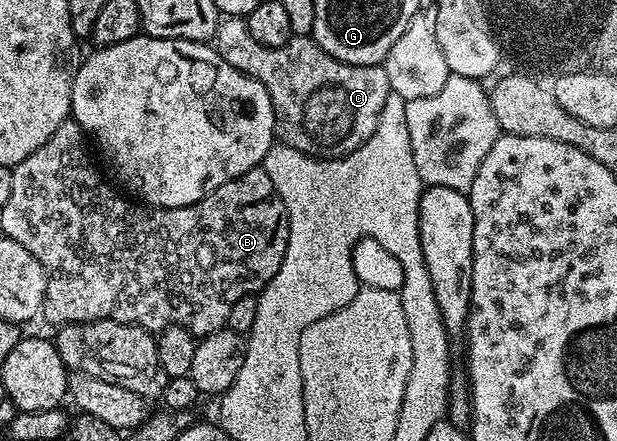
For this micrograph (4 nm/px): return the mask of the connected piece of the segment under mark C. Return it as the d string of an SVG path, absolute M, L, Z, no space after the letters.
M244 17L221 18L214 46L227 63L234 65L234 69L266 85L266 93L270 93L270 101L274 105L279 142L315 159L341 159L343 155L354 153L354 149L366 142L370 133L374 133L382 105L386 105L386 97L392 91L383 66L367 67L338 61L327 55L311 37L293 37L281 47L267 47L262 45L262 41L254 41L254 33L250 33L248 20Z

